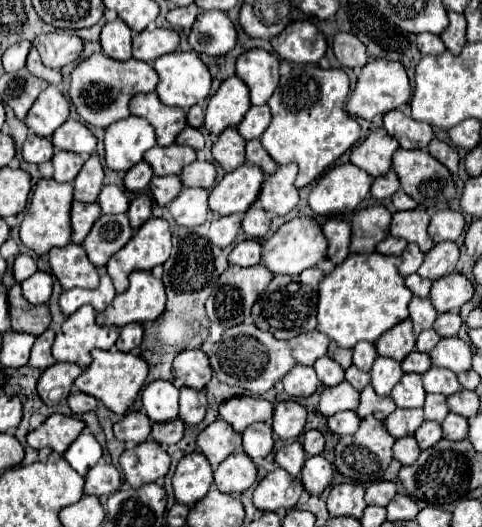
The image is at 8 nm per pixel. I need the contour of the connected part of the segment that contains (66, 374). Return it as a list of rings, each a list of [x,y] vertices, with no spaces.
[[[55,364],[41,372],[41,378],[37,382],[37,392],[43,398],[47,406],[57,406],[61,400],[65,400],[71,392],[71,386],[75,378],[83,370],[77,364]]]

